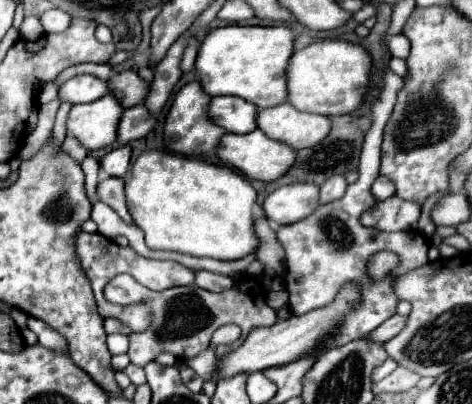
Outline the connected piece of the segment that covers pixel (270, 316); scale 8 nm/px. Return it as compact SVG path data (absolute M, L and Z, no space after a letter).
M119 274L119 276L115 276L115 280L111 280L107 284L105 296L113 304L145 304L151 310L149 328L139 334L135 334L135 332L129 334L129 352L127 354L129 354L131 362L137 366L145 366L147 362L153 362L161 352L169 352L177 360L181 358L183 362L187 362L209 348L211 334L219 326L237 324L241 328L241 338L229 346L215 348L215 356L221 360L223 356L227 356L227 352L233 352L239 344L243 344L243 340L247 338L247 334L253 328L271 326L277 322L275 310L271 310L265 302L265 288L253 278L235 282L235 286L227 292L213 294L195 284L177 286L177 288L163 290L163 292L153 292L153 290L141 286L139 282L135 282L129 274Z

